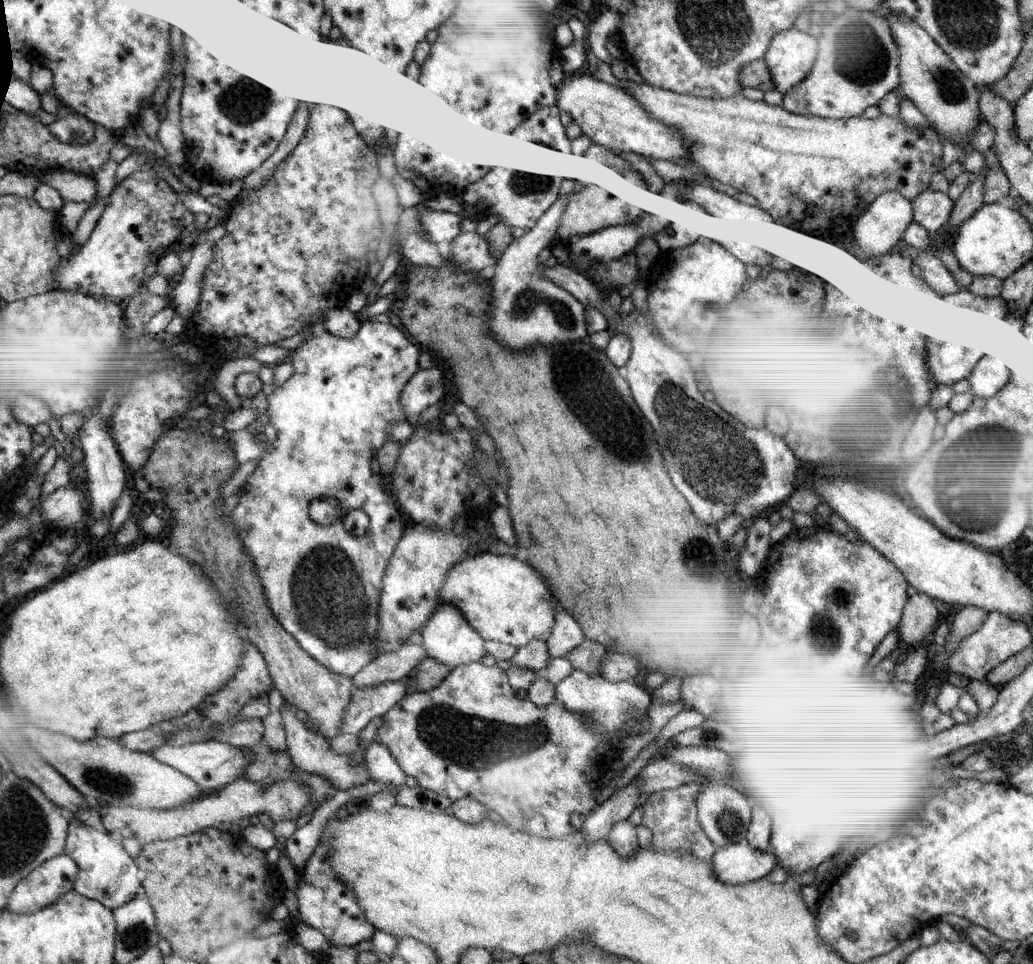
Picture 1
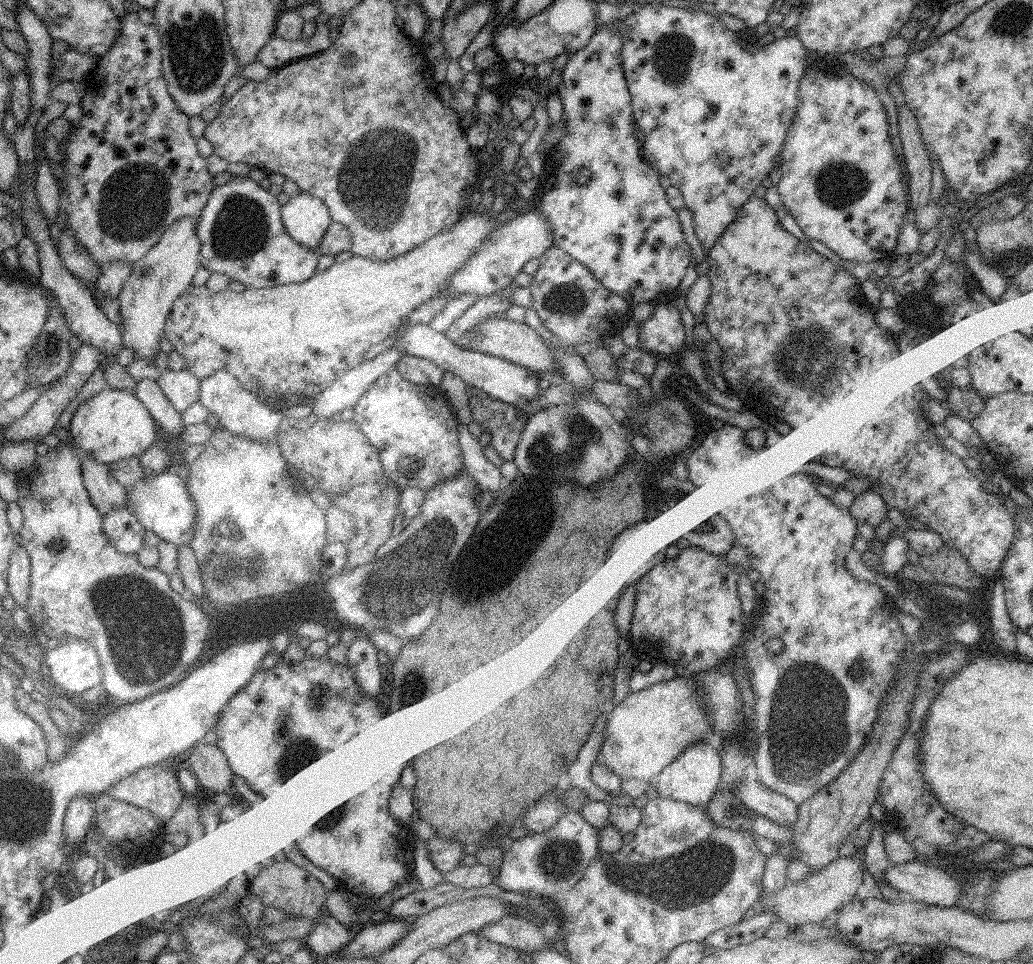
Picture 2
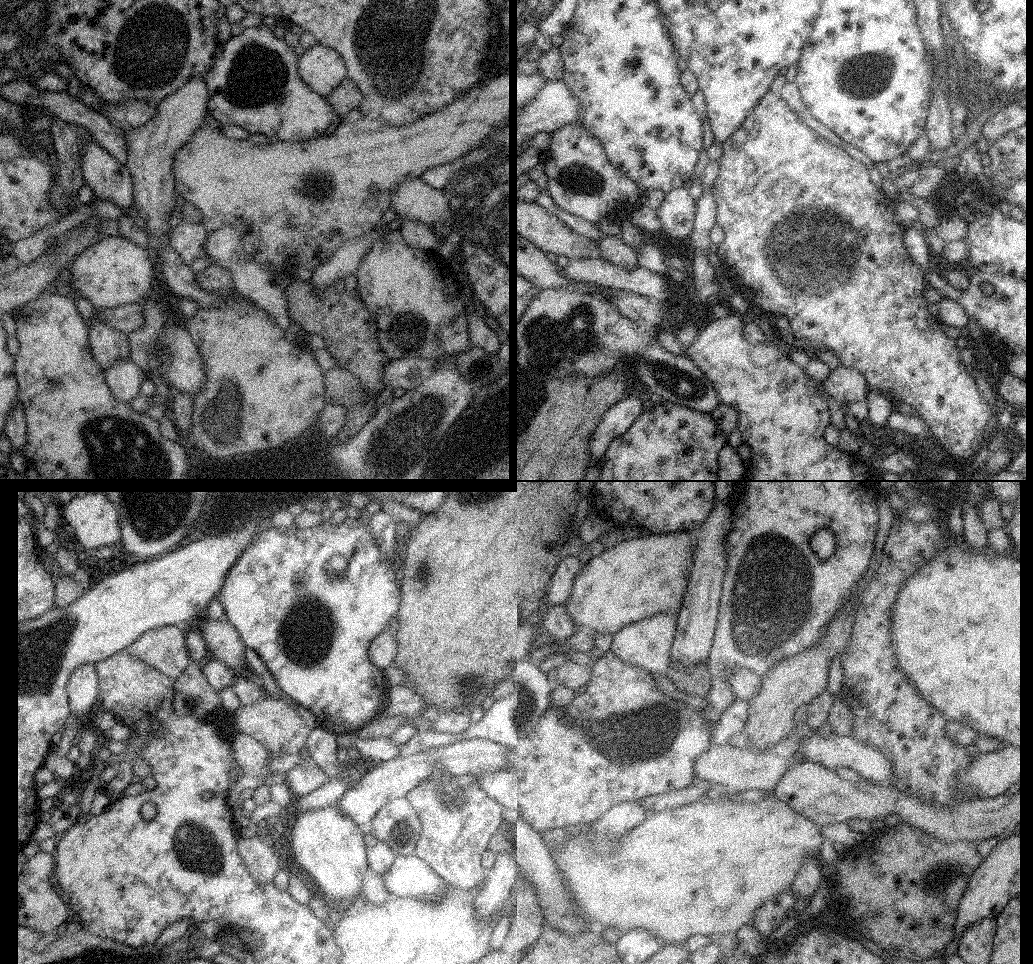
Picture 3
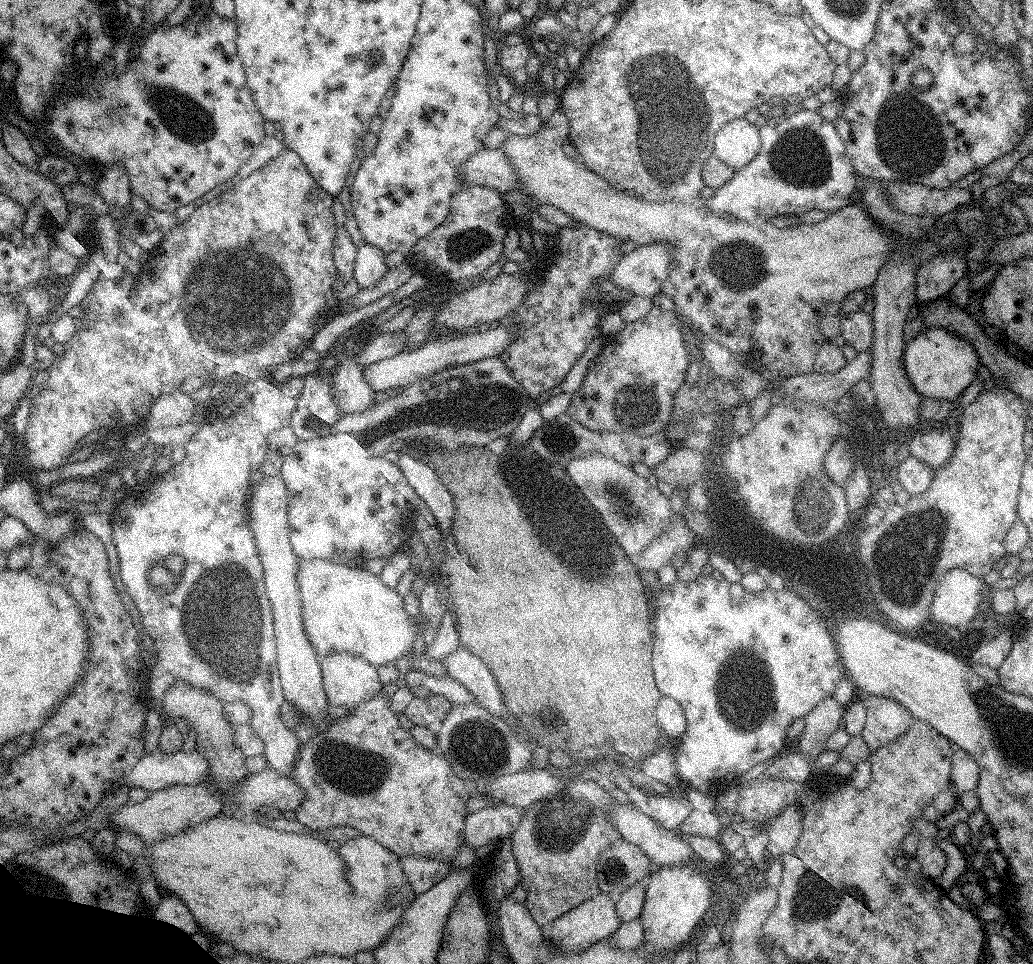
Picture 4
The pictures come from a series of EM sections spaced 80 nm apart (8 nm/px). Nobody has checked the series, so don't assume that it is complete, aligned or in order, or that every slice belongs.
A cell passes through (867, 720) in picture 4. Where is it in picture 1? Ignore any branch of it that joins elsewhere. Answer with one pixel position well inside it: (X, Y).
(998, 639)

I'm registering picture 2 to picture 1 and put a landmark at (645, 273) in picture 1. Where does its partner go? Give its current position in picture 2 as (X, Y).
(455, 405)

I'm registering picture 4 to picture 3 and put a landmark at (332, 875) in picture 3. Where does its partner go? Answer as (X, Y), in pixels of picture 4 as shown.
(680, 914)

